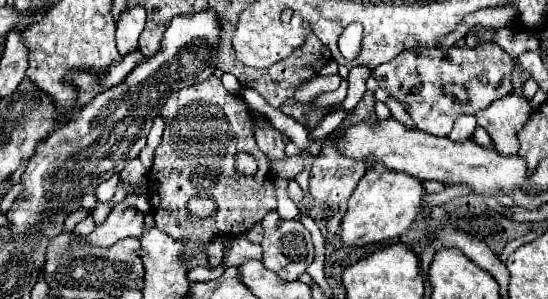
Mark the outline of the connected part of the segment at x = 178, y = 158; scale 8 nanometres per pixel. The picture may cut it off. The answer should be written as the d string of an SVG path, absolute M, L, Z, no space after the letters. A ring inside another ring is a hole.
M210 77L198 85L180 89L162 105L160 115L166 121L166 129L162 143L156 149L154 163L148 171L148 191L154 207L154 221L156 227L166 235L188 241L188 269L196 265L210 267L200 249L202 243L210 241L214 235L246 233L260 223L268 211L276 209L274 181L268 175L268 157L256 149L256 141L252 137L252 113L248 105L242 97L228 93L218 77ZM240 151L250 153L258 161L256 175L246 177L238 173L234 157ZM194 171L202 175L214 171L218 175L218 185L206 191L206 195L216 201L218 211L216 215L206 217L206 221L192 221L192 215L186 207L190 197L200 195L188 181Z

